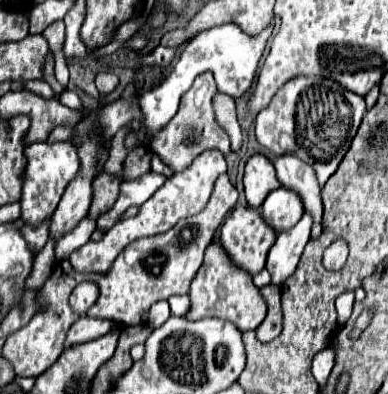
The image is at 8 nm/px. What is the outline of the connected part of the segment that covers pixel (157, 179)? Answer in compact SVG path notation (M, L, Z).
M146 172L144 176L140 176L140 180L126 180L120 186L120 196L116 200L116 204L108 210L108 214L102 214L98 218L98 228L100 230L108 230L114 226L114 222L122 216L122 212L130 206L140 206L144 204L162 184L166 182L164 174L158 172Z

